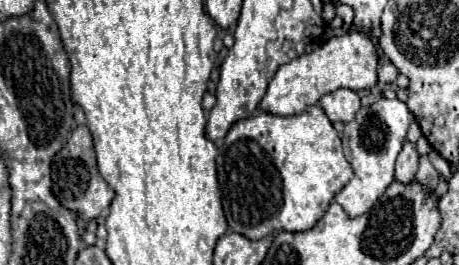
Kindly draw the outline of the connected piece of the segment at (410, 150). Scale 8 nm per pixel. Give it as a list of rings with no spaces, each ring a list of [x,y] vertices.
[[[405,142],[403,150],[397,156],[397,166],[395,166],[395,180],[407,184],[415,178],[417,172],[417,164],[419,164],[419,154],[413,142]]]

